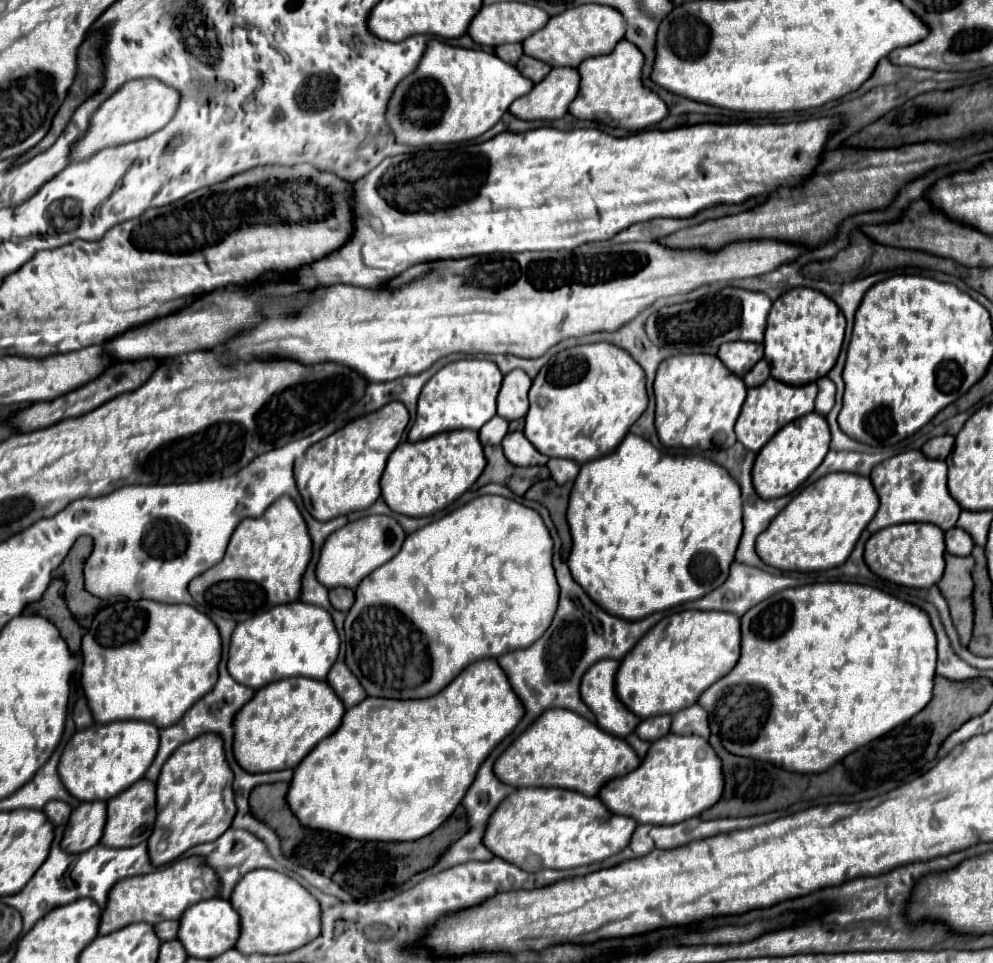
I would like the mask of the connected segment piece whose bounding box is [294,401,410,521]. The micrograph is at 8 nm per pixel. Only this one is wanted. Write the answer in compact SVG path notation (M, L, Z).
M392 401L370 415L350 421L346 427L312 445L296 461L294 477L304 497L304 505L314 519L330 521L352 511L362 511L380 497L380 477L390 453L400 443L408 421L410 417L404 405Z

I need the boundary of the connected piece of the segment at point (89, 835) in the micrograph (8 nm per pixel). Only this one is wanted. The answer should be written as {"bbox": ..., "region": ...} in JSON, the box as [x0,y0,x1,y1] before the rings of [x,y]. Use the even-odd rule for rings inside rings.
{"bbox":[60,801,106,853],"region":[[[106,801],[80,803],[66,825],[60,847],[66,853],[82,853],[100,843],[106,825]]]}

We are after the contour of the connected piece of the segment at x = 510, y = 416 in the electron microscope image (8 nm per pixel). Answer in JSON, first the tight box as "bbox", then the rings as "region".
{"bbox":[498,369,532,421],"region":[[[522,369],[510,371],[504,377],[502,389],[498,393],[498,415],[504,417],[506,421],[522,419],[528,411],[530,385],[532,385],[532,379]]]}

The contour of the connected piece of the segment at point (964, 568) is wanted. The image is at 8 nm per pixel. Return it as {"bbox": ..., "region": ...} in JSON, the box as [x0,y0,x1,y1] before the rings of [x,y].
{"bbox":[938,553,974,645],"region":[[[946,553],[946,571],[944,577],[938,581],[938,587],[950,605],[952,621],[958,629],[962,645],[970,643],[974,629],[972,569],[974,569],[972,557],[952,557],[950,553]]]}

